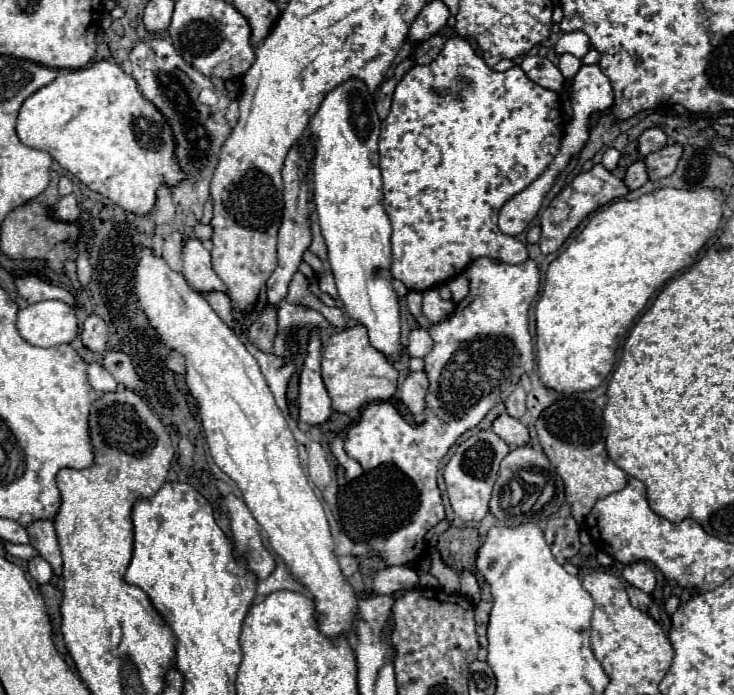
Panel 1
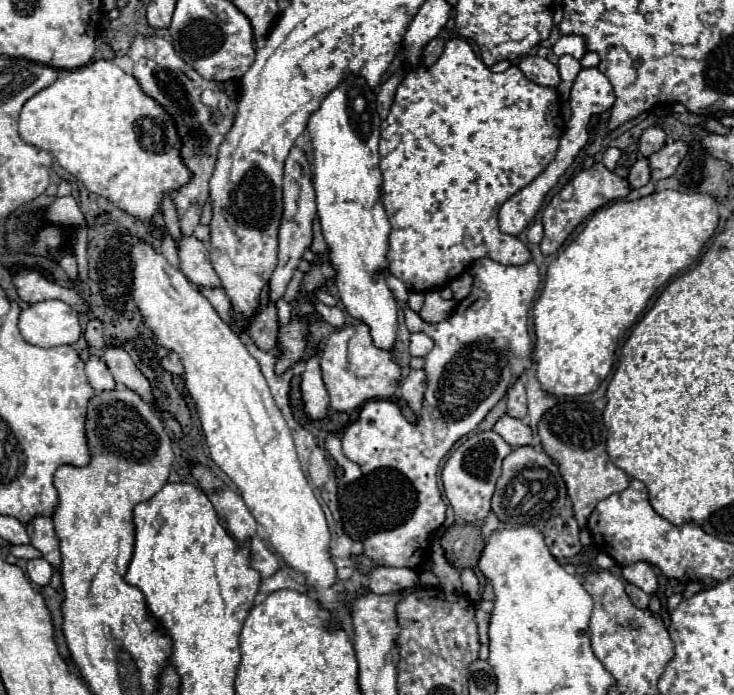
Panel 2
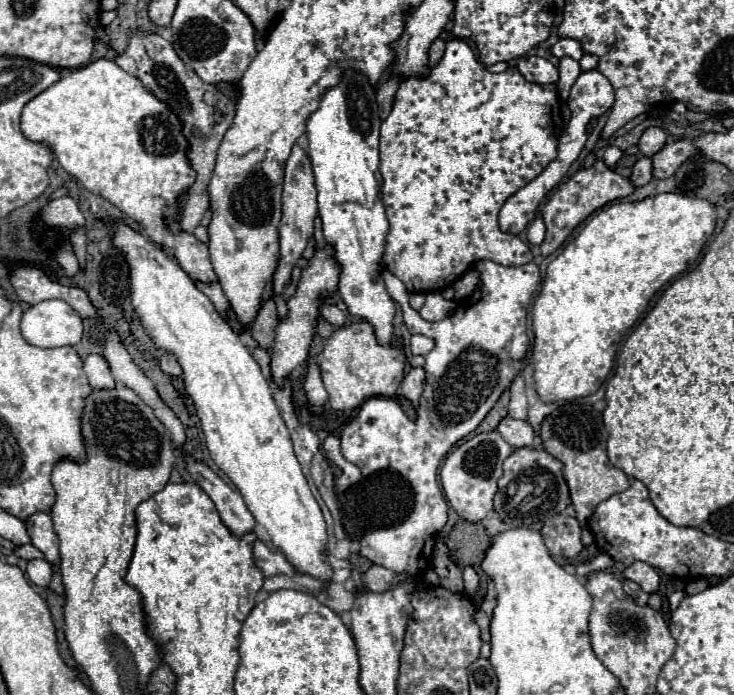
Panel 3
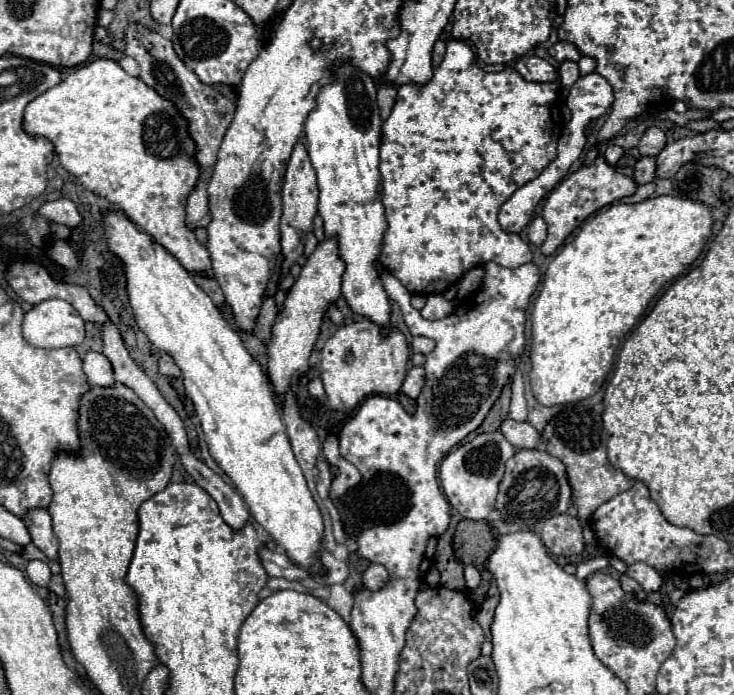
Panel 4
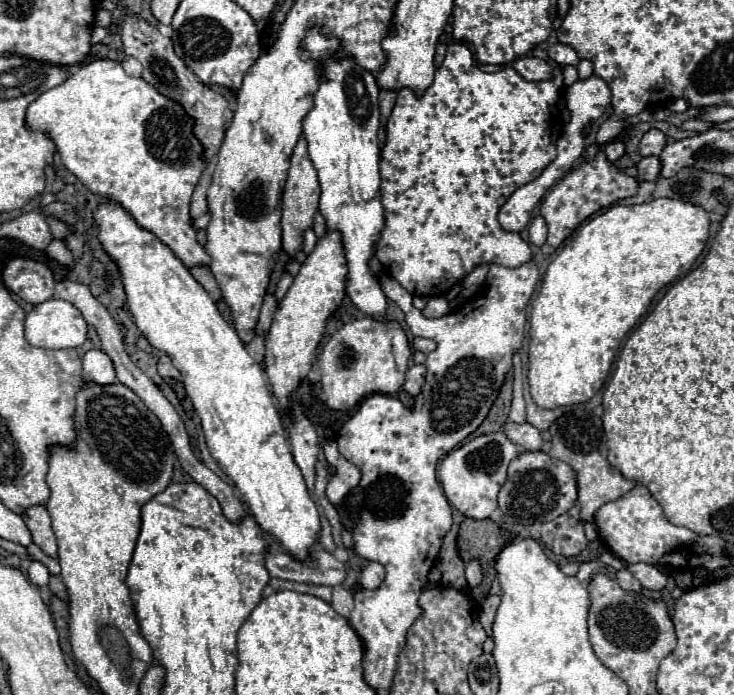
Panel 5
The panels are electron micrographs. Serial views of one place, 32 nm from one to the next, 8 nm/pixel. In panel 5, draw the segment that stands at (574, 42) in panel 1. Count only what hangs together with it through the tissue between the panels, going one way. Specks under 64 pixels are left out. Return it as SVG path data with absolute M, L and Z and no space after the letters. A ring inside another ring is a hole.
M554 44L548 48L548 56L558 62L560 66L576 66L580 62L580 58L576 56L576 52L566 46L566 44Z

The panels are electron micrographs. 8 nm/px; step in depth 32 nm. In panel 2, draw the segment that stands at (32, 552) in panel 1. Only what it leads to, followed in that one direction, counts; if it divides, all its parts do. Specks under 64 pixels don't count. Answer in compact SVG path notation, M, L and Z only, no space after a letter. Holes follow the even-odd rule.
M26 544L26 546L12 546L12 554L14 554L16 558L24 558L24 560L42 558L42 554L40 554L34 546L30 546L30 544Z

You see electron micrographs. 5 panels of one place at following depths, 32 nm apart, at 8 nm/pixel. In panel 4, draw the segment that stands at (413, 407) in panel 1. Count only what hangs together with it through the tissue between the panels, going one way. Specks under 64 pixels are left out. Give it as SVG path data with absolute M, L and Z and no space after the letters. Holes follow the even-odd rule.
M412 366L406 374L406 380L402 384L402 392L408 394L410 398L416 398L424 386L424 368L422 366Z

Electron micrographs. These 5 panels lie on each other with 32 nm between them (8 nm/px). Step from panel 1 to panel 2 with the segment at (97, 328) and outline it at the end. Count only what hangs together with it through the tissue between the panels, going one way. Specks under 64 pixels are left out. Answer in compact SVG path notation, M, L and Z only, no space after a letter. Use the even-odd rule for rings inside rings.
M88 322L88 328L86 328L86 340L90 346L94 348L104 348L104 336L102 336L102 322Z

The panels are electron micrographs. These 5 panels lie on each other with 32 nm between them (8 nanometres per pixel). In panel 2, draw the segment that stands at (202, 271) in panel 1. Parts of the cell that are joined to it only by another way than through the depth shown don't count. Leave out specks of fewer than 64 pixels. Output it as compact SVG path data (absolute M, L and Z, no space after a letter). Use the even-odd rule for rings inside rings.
M180 236L176 242L180 270L196 286L220 286L220 280L210 264L208 248L194 236Z

